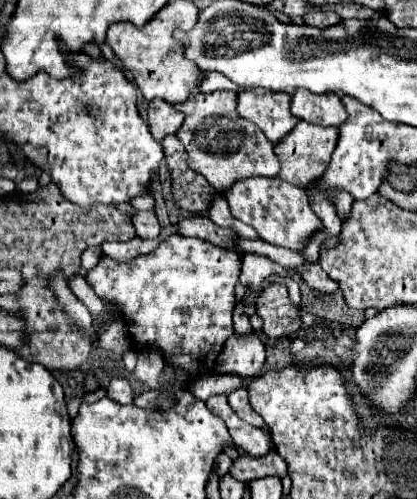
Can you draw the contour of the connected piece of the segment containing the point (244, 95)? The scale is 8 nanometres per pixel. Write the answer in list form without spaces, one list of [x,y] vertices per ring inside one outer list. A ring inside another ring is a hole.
[[[263,87],[243,89],[239,91],[237,111],[245,121],[255,123],[271,143],[277,143],[277,139],[287,135],[299,121],[291,115],[289,101],[291,95],[265,91]]]

